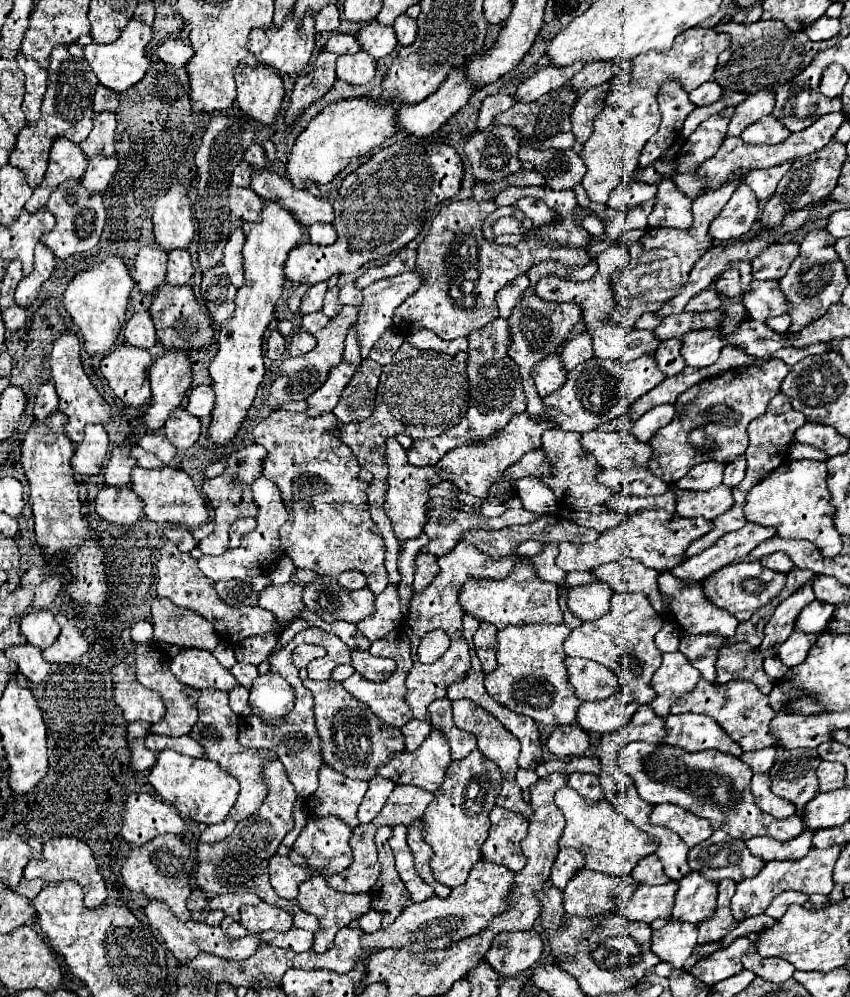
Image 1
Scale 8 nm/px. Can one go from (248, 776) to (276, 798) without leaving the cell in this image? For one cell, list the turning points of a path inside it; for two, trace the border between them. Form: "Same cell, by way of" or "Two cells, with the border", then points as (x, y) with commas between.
Two cells, with the border (204, 843), (215, 843), (224, 840), (235, 831), (237, 824), (241, 820), (248, 818), (259, 810), (268, 792), (262, 777), (262, 759), (276, 759)

